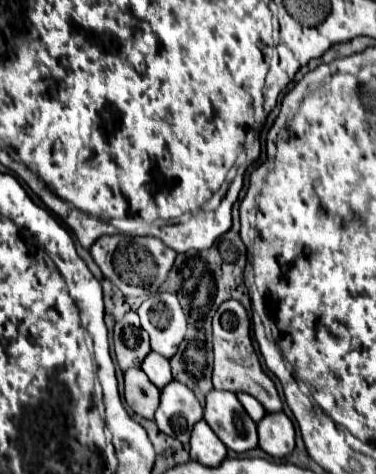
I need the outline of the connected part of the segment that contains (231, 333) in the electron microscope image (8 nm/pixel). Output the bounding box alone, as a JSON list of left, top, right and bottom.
[213,301,281,413]

